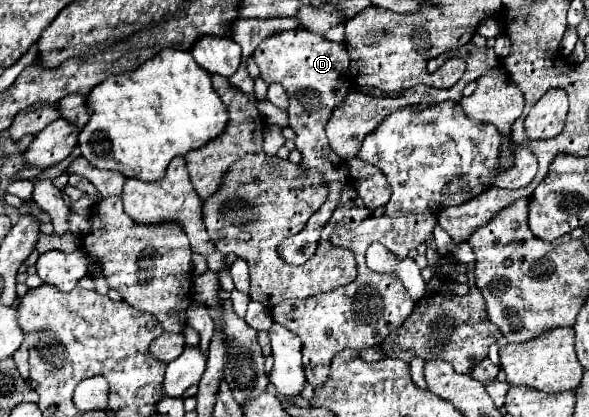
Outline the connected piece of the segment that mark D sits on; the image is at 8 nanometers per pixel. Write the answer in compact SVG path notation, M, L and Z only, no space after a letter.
M301 28L301 30L287 30L275 38L267 38L267 42L259 44L253 58L261 68L261 78L265 82L279 82L289 94L289 102L291 102L289 126L297 134L295 146L303 154L301 166L317 168L325 178L329 178L327 188L331 194L327 202L321 206L319 212L315 212L309 218L307 226L299 234L291 236L279 248L279 254L283 256L283 260L287 260L289 264L303 264L311 258L311 254L315 254L315 248L321 238L321 228L331 220L331 214L335 212L339 204L343 186L351 182L347 162L339 158L337 154L333 154L325 136L325 124L329 122L333 110L345 102L349 94L347 90L351 88L351 80L349 80L351 56L347 54L343 44L331 42L327 38L321 38L319 34L311 34L309 30Z

